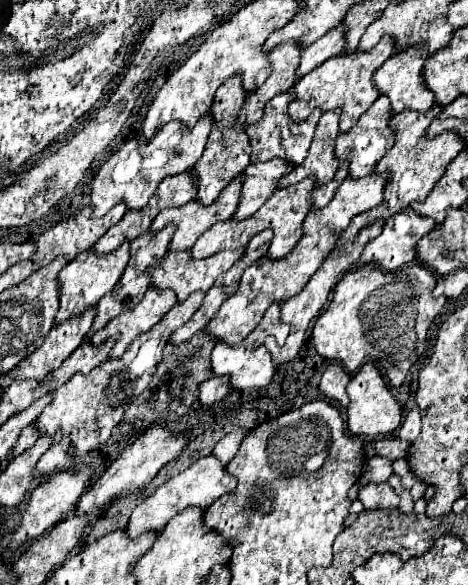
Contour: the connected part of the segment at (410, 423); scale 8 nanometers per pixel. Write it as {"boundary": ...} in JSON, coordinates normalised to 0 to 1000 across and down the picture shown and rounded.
{"boundary":[[[882,697],[882,701],[870,708],[870,715],[865,715],[865,721],[857,725],[857,732],[848,735],[848,745],[853,745],[857,752],[887,756],[887,749],[895,745],[895,738],[900,738],[900,708],[895,708],[895,697]]]}

